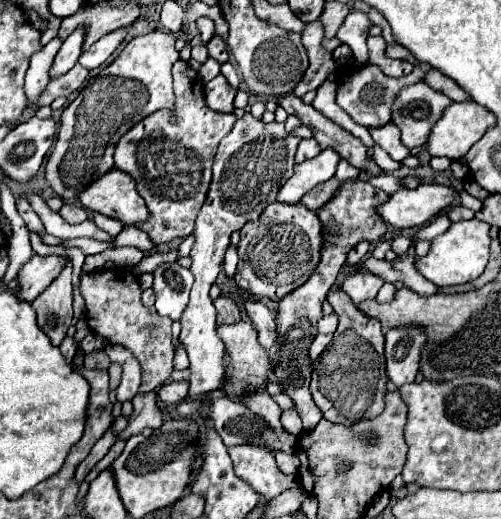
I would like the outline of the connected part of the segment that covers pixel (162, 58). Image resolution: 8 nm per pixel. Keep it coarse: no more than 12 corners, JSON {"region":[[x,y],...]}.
{"region":[[133,38],[63,110],[59,198],[113,168],[119,138],[175,103],[177,38]]}

